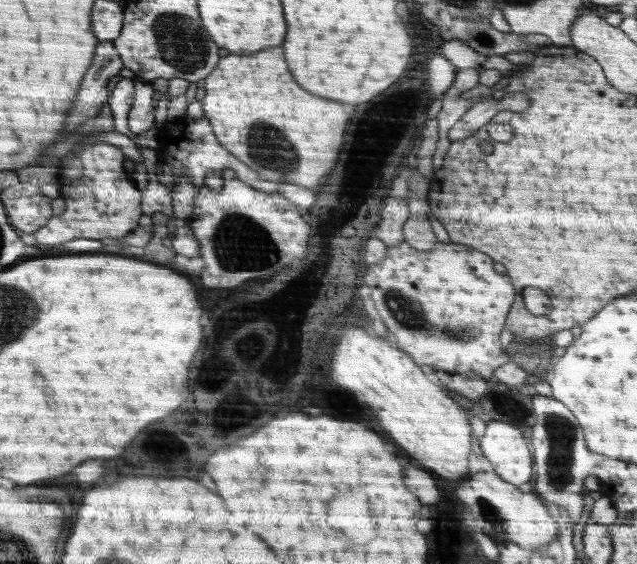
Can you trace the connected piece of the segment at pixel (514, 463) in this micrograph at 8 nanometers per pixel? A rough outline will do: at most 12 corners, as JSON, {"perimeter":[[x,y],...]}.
{"perimeter":[[491,421],[480,439],[493,471],[513,485],[531,479],[521,431]]}

